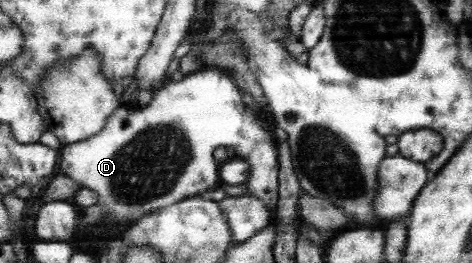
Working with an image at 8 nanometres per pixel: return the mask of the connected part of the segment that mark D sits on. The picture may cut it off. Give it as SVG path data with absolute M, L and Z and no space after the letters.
M214 65L184 76L180 81L166 81L153 91L152 100L147 105L121 104L99 135L62 148L59 170L99 193L98 205L106 209L100 223L117 228L117 223L121 221L137 221L161 208L187 200L187 197L217 189L223 181L215 151L227 147L234 147L235 157L250 165L250 178L244 184L250 191L248 195L264 201L273 214L280 203L280 145L277 133L274 127L270 127L270 120L260 117L259 110L255 110L246 93L240 91L228 70Z

